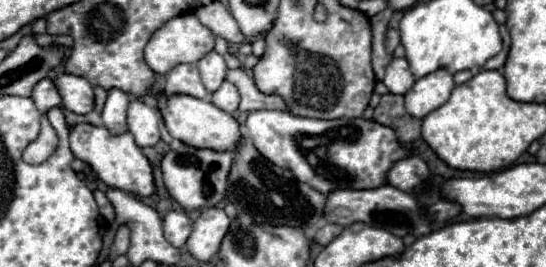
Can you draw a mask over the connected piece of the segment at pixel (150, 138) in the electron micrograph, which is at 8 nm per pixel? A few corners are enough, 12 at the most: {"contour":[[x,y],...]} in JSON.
{"contour":[[133,99],[127,125],[139,147],[159,141],[153,107]]}

